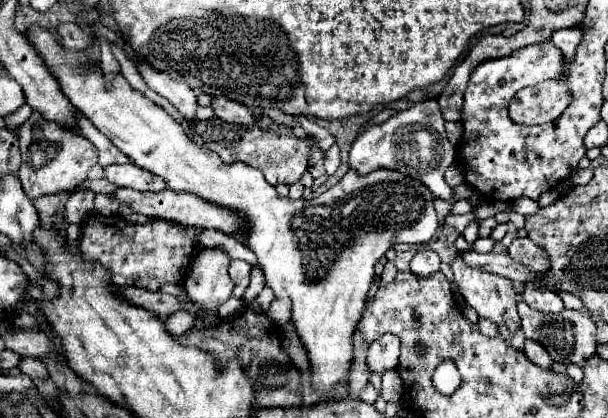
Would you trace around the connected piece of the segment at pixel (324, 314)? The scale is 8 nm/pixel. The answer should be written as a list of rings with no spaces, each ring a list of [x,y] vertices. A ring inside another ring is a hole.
[[[31,24],[25,36],[49,72],[57,78],[61,92],[69,98],[77,112],[91,120],[93,126],[105,134],[125,156],[129,156],[133,164],[161,176],[171,190],[189,190],[209,202],[237,210],[247,218],[247,232],[243,242],[257,254],[267,286],[275,292],[277,298],[287,296],[293,302],[293,324],[311,358],[313,388],[325,394],[333,390],[339,380],[347,378],[353,356],[351,338],[365,308],[365,296],[375,276],[375,264],[395,244],[427,244],[437,230],[435,198],[429,188],[397,170],[373,170],[371,174],[357,174],[355,170],[349,170],[331,190],[313,200],[291,200],[287,196],[279,198],[277,190],[265,180],[261,170],[245,166],[243,162],[225,164],[217,152],[205,146],[197,146],[171,114],[153,104],[141,92],[133,90],[121,74],[117,74],[111,86],[107,86],[97,62],[93,62],[85,52],[63,48],[49,30]]]

